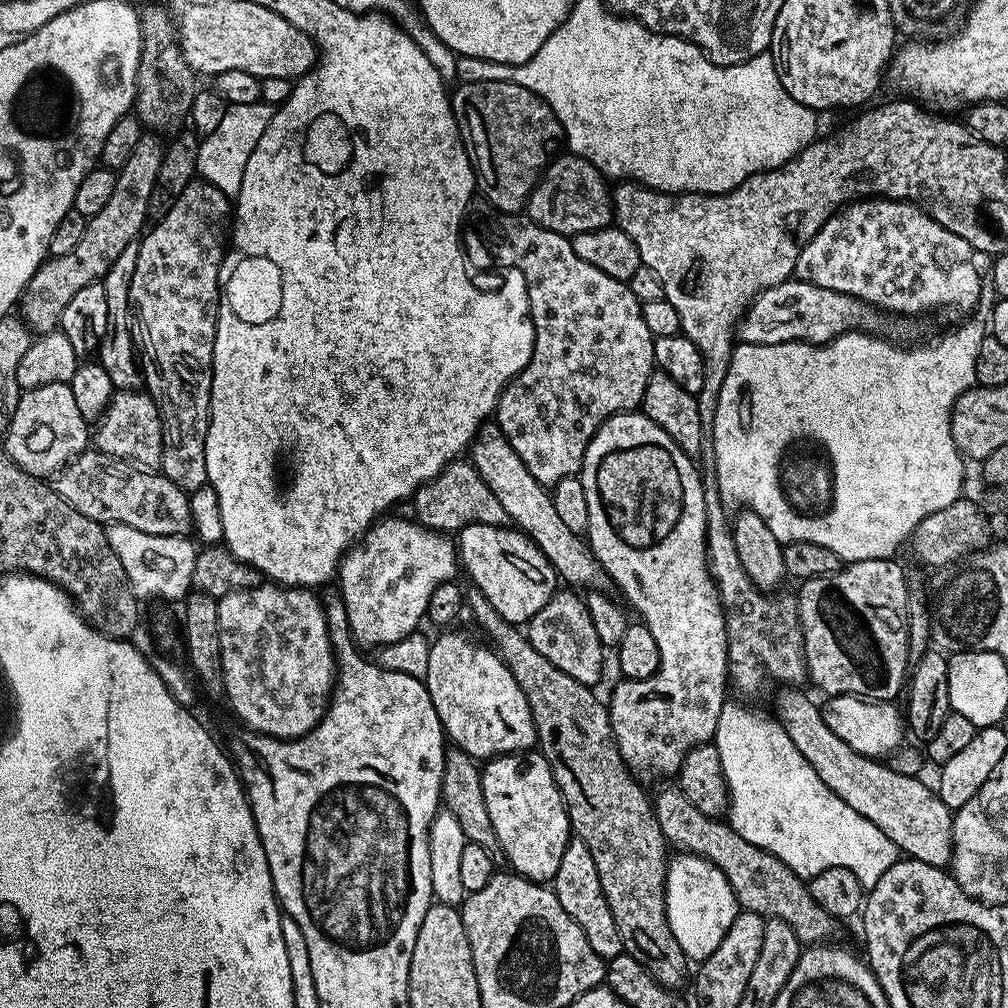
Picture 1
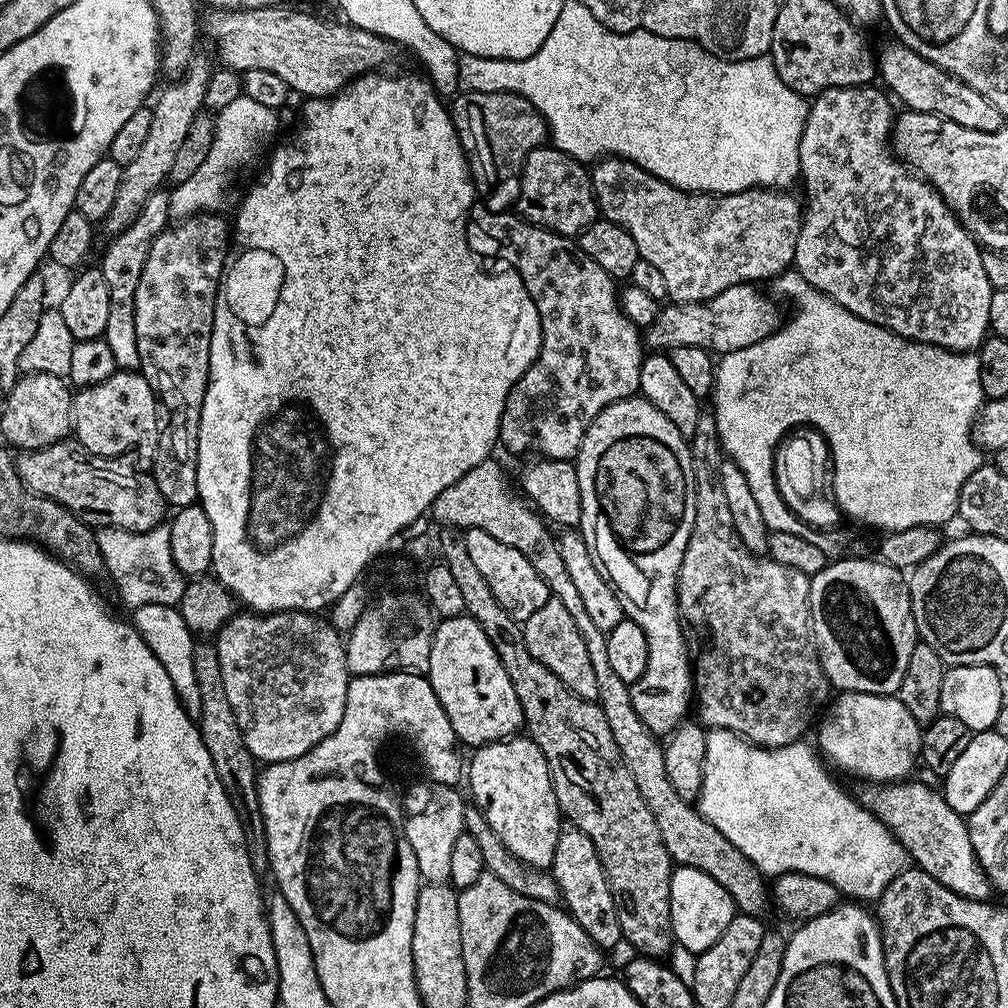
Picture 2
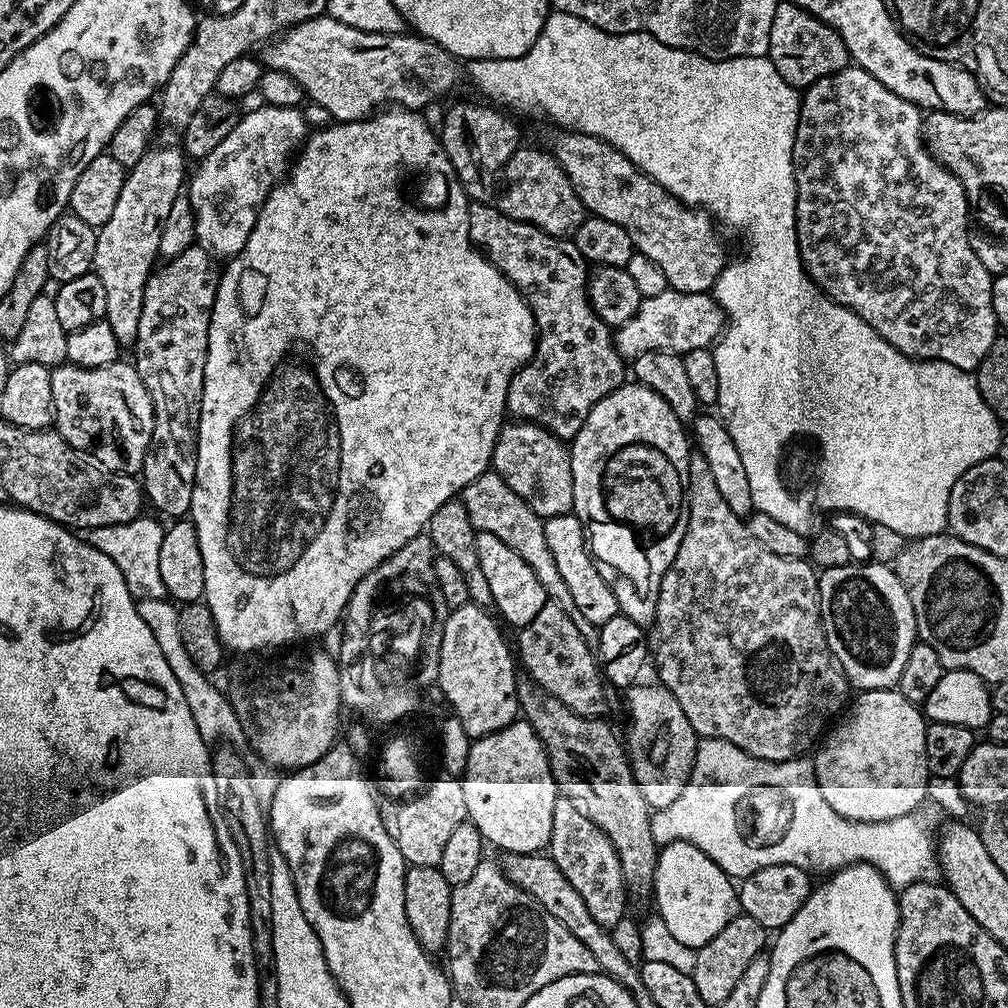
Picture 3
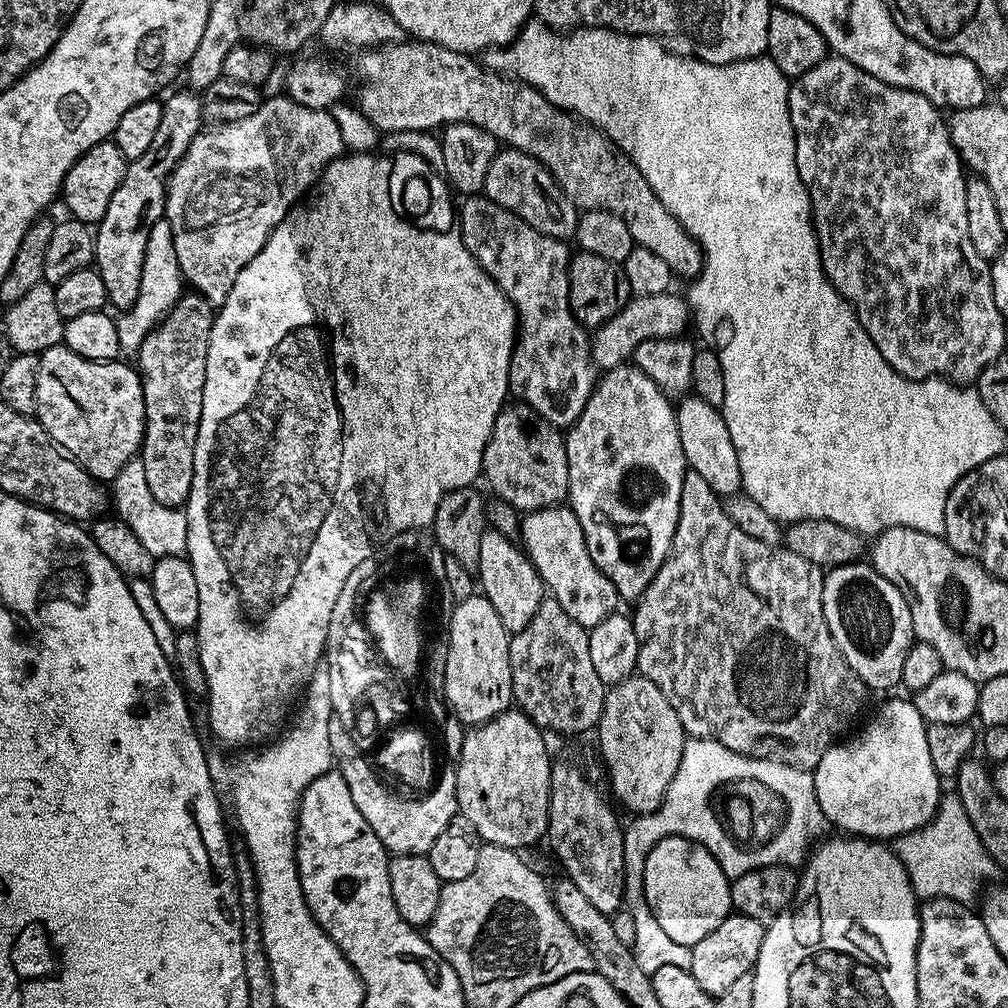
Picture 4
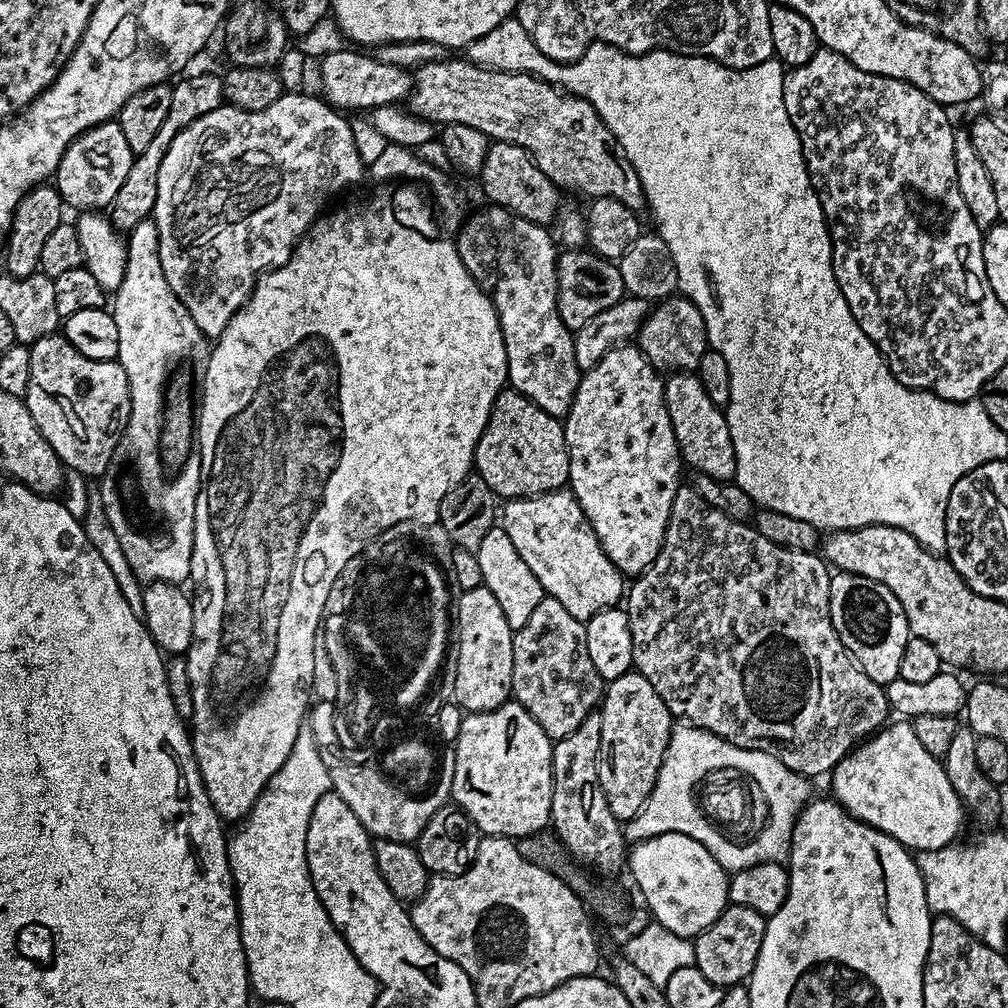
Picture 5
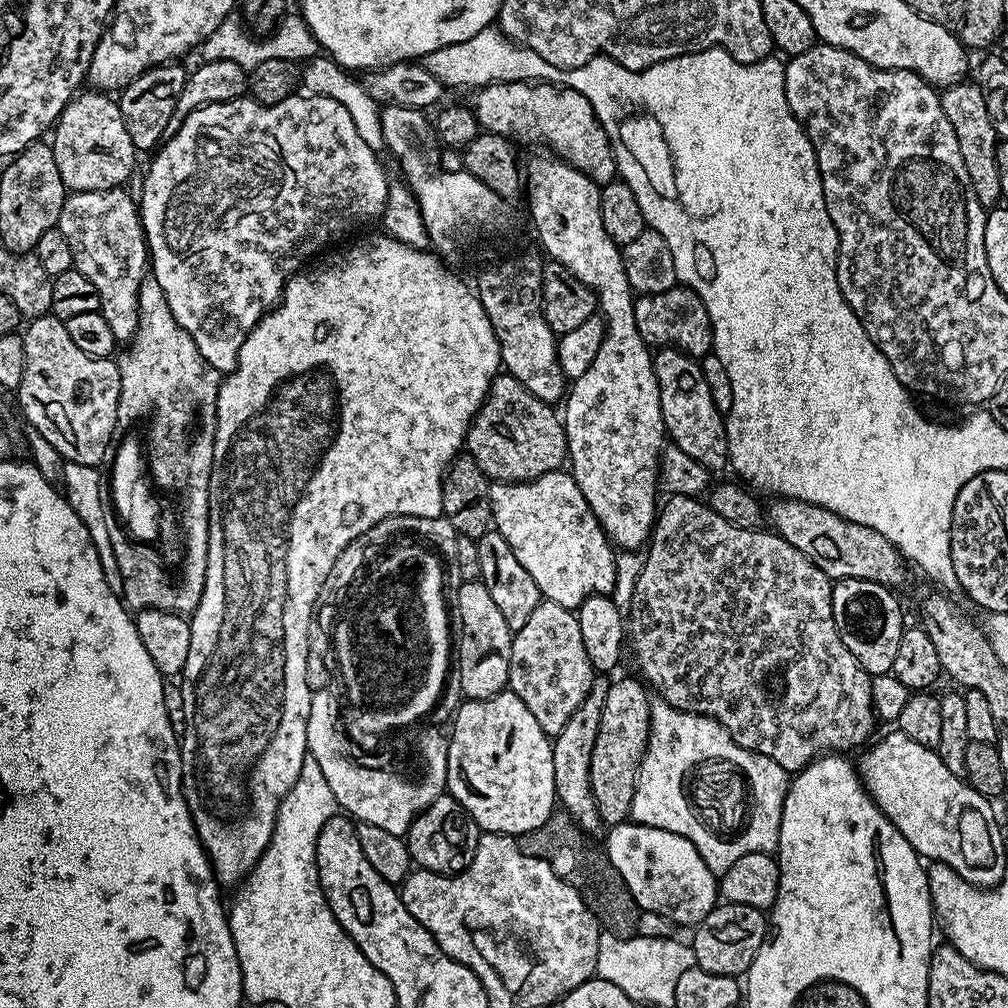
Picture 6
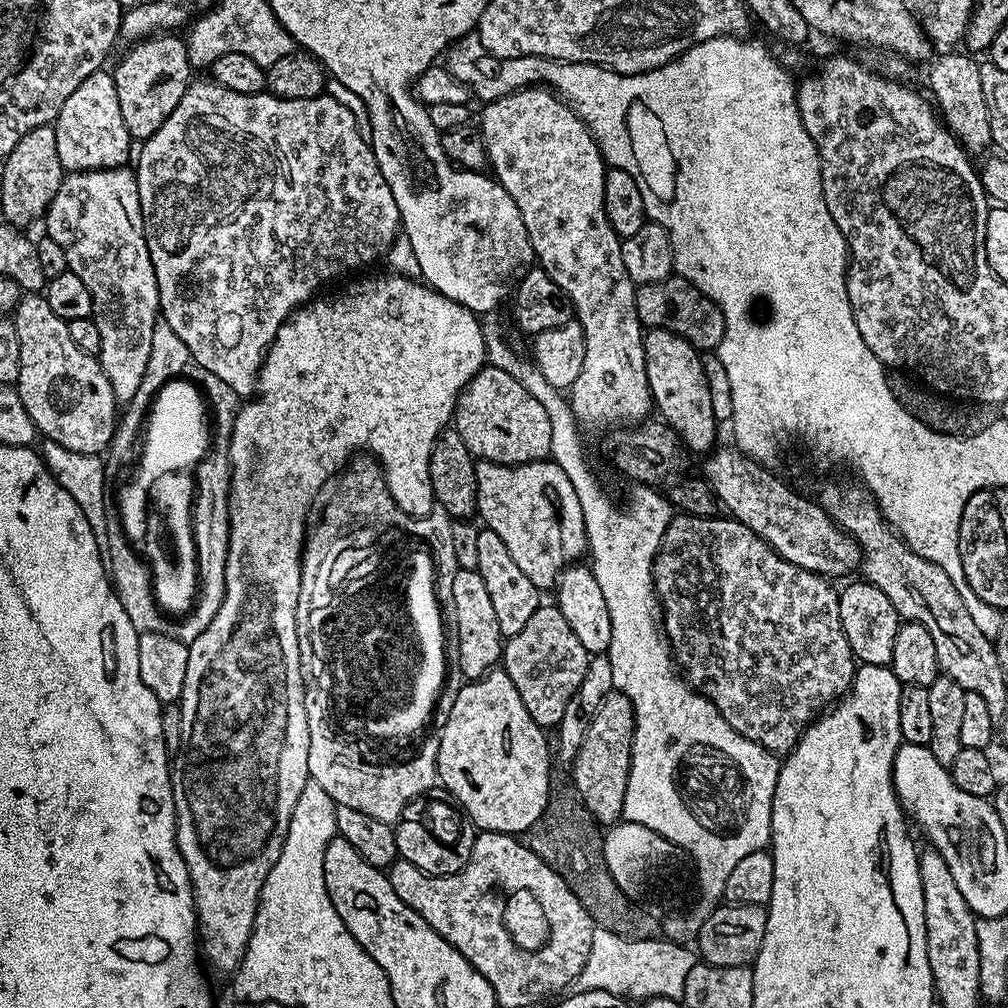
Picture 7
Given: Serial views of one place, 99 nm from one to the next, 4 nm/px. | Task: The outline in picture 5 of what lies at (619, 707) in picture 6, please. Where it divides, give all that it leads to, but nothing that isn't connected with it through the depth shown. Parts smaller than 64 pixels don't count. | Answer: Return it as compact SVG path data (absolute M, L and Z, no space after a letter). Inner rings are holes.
M635 670L622 674L622 678L611 681L605 687L602 707L599 712L600 755L598 757L598 771L600 785L606 794L606 802L617 820L627 822L639 814L645 802L648 801L652 787L656 785L656 776L660 773L660 764L668 749L668 740L672 737L674 717L672 711L666 706L666 702L658 694L658 690L654 690L654 686L650 686L650 682L646 682L646 678Z

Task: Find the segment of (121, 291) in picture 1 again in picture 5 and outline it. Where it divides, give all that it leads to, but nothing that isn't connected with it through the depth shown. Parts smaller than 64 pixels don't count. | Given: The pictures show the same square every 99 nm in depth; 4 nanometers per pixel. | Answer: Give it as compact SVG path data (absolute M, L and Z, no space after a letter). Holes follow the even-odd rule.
M200 72L197 76L185 75L172 84L172 97L170 98L170 110L166 113L166 119L158 129L158 135L146 146L146 150L135 153L130 174L126 174L126 182L122 182L122 190L112 199L110 205L110 219L115 228L131 230L135 224L149 219L158 198L158 166L162 166L162 158L166 150L170 150L170 142L190 122L202 118L202 114L210 114L210 110L221 107L225 103L224 81L219 75L212 72Z

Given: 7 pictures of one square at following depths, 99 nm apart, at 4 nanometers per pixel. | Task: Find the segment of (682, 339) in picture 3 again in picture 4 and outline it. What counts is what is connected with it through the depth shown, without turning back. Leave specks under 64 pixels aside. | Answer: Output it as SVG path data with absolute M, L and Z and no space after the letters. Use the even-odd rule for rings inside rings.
M669 290L666 292L663 292L662 294L650 294L649 296L632 296L631 300L629 300L628 304L625 305L624 308L622 308L620 311L618 311L612 318L610 318L605 324L601 325L599 328L595 329L591 333L590 339L592 342L592 360L594 363L596 363L597 369L600 370L607 370L610 368L618 368L621 364L631 361L632 358L632 352L635 348L641 344L641 342L646 342L649 338L670 338L671 336L684 336L686 330L684 330L684 327L689 327L690 324L690 309L688 306L687 299L683 295L675 296L675 291Z

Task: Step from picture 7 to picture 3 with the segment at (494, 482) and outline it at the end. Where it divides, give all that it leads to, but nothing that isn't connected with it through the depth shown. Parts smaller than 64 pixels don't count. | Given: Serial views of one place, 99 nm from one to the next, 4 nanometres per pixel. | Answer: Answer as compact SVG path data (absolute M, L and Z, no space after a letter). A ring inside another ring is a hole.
M574 514L547 517L544 529L550 554L554 554L554 563L562 574L562 582L566 582L566 587L574 598L574 606L578 606L582 618L587 618L591 624L599 626L610 622L610 618L621 615L618 598L614 598L614 590L610 590L610 586L606 586L606 578L598 574L598 566L588 550L584 527L578 517Z

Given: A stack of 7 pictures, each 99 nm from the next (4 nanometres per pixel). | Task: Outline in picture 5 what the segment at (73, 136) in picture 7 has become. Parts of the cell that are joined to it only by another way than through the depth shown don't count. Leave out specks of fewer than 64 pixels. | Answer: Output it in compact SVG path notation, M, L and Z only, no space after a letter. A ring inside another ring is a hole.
M107 120L105 124L99 124L93 128L87 128L80 137L75 140L62 154L62 162L58 162L54 177L54 187L60 194L69 209L77 208L77 213L94 212L104 210L112 203L112 199L122 190L122 182L126 182L126 174L130 174L134 154L122 134L122 126L115 120Z

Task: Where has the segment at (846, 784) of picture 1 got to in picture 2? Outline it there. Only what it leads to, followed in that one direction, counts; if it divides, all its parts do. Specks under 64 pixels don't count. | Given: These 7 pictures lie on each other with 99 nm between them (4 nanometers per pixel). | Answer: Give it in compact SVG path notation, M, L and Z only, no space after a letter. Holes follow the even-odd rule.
M908 778L903 782L889 782L887 784L865 783L864 788L858 793L858 799L862 807L870 810L877 820L882 821L892 833L892 837L899 842L905 852L914 861L915 867L921 868L930 878L942 882L950 890L954 890L960 896L968 900L989 899L994 889L991 882L986 878L978 858L974 854L974 846L970 846L970 834L968 833L968 821L960 816L946 802L943 791L931 788L928 784L919 784L916 778Z

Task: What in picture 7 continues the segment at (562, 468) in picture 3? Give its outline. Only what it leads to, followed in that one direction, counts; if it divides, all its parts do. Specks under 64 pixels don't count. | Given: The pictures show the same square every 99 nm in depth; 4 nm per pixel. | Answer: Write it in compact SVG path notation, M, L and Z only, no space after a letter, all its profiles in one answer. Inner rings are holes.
M491 366L481 368L462 390L456 403L454 430L476 460L507 465L529 464L547 460L552 455L550 418L542 402L538 402L522 382L510 378L506 370Z

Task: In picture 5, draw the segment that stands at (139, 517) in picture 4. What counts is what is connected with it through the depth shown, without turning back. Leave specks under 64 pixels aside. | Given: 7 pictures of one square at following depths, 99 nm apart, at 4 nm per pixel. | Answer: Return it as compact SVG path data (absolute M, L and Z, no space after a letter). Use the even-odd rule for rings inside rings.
M137 415L128 421L124 428L124 435L121 436L118 446L116 447L115 459L129 460L136 467L136 484L140 487L140 492L144 495L144 500L148 503L148 508L152 512L157 512L164 519L164 524L168 527L168 532L164 532L161 536L147 536L144 532L136 532L136 528L132 525L132 520L128 517L128 512L124 509L124 504L120 501L120 488L116 485L115 471L109 470L103 472L98 477L98 495L102 498L102 510L106 510L106 522L110 522L110 526L114 530L114 534L118 534L118 543L122 545L122 554L126 554L126 562L132 564L132 569L141 584L147 586L149 584L157 584L158 582L166 582L177 586L183 585L192 574L192 551L194 550L194 514L190 510L184 508L184 480L180 474L174 480L168 480L169 473L163 464L160 463L160 420L157 417L144 417Z

